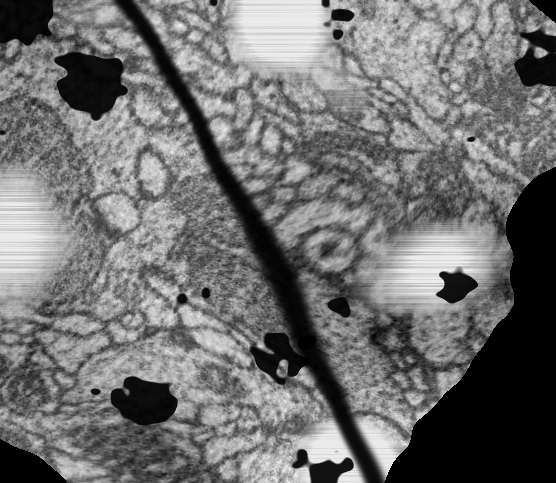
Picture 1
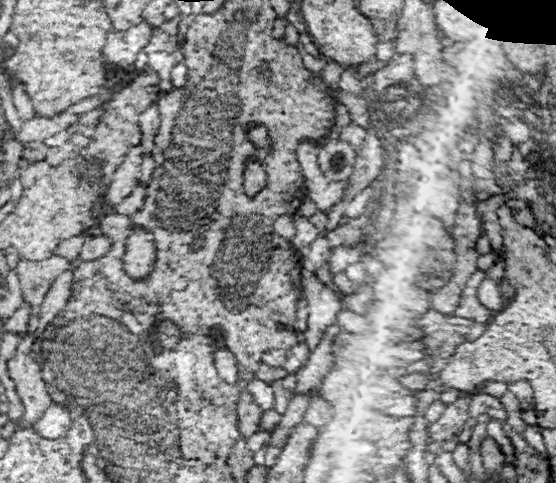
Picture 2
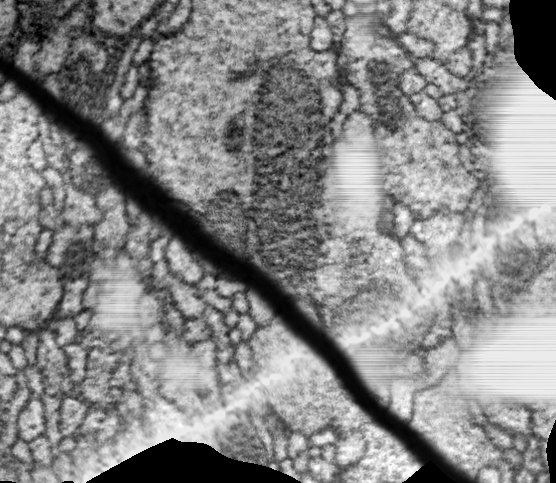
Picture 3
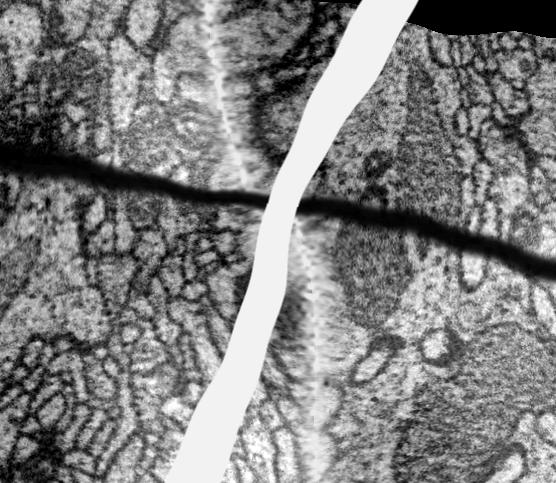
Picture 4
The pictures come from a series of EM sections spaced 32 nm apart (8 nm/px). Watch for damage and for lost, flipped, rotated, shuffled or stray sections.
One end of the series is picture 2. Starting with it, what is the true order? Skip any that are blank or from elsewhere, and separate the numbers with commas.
2, 4, 1, 3

